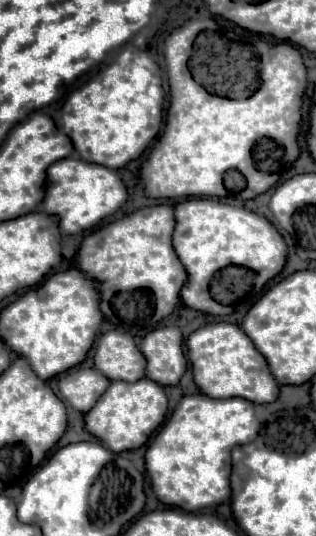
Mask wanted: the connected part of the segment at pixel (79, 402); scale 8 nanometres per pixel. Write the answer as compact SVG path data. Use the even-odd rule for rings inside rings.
M75 369L59 379L59 391L63 399L77 411L87 413L107 389L105 379L97 369Z

